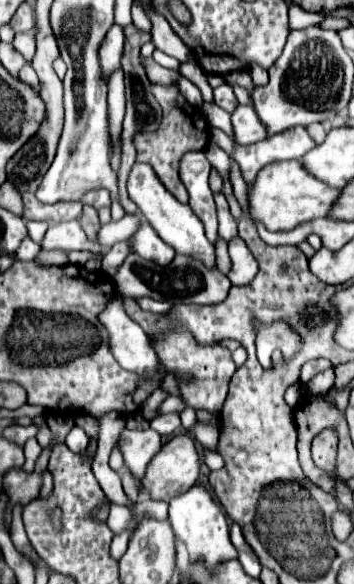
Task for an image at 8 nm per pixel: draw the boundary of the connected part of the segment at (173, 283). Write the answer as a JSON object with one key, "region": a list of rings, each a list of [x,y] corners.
{"region":[[[127,255],[123,265],[117,269],[113,277],[115,291],[123,297],[151,297],[159,301],[175,303],[199,303],[199,305],[215,305],[227,299],[231,281],[223,275],[217,267],[207,267],[205,263],[189,257],[189,255],[175,255],[175,259],[167,267],[155,267],[149,261],[139,259],[137,255]]]}

